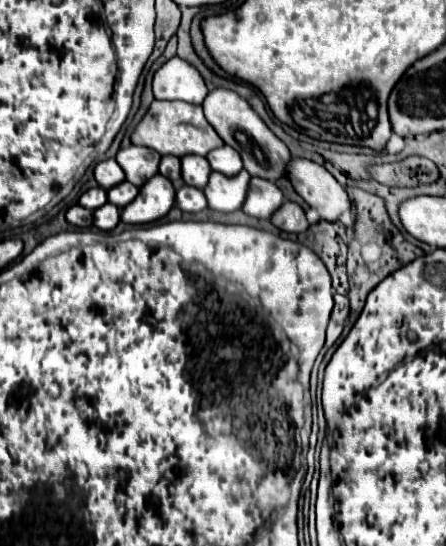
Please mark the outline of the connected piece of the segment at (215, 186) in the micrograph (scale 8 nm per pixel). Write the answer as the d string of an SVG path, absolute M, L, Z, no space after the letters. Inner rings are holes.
M245 169L233 177L227 177L223 173L211 173L209 183L203 189L209 201L209 207L221 213L233 213L241 209L247 197L249 181L251 181L251 175Z

